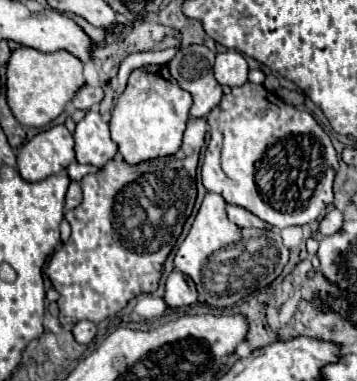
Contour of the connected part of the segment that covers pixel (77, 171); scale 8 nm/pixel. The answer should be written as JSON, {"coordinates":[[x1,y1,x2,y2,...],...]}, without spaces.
{"coordinates":[[72,163,68,169,68,175,70,175,70,179,74,179,74,181,80,181,84,175,88,175,88,173,96,173,96,171,100,171,100,169,96,169,96,167,92,167,92,165,82,165,82,163]]}

